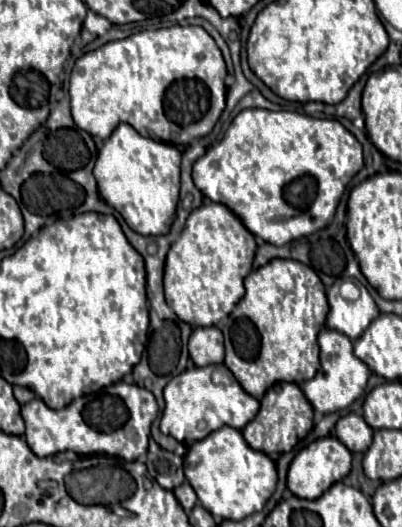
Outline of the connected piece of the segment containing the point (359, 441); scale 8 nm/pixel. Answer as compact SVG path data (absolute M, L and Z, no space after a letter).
M345 414L337 420L335 426L337 438L351 450L351 452L363 452L371 446L373 430L359 414Z

